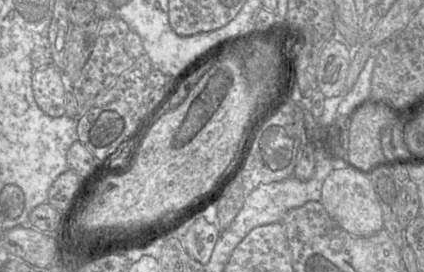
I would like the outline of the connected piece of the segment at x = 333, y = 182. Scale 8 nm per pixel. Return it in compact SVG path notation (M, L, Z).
M338 168L328 175L320 202L331 219L352 236L370 236L384 229L382 209L370 179L349 168Z

